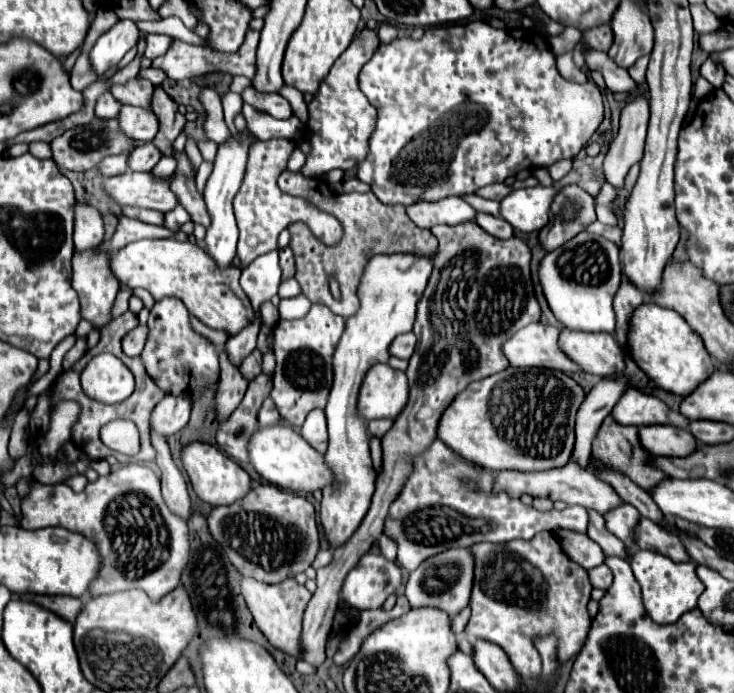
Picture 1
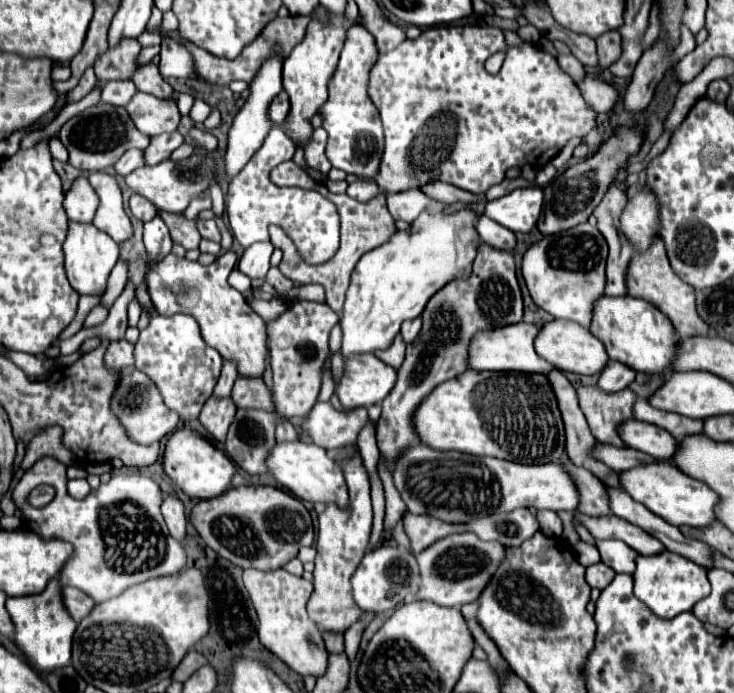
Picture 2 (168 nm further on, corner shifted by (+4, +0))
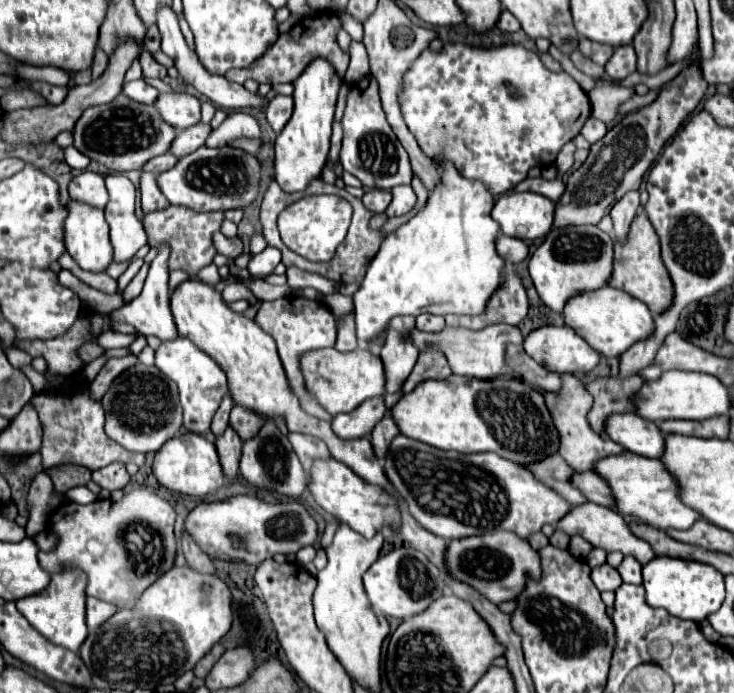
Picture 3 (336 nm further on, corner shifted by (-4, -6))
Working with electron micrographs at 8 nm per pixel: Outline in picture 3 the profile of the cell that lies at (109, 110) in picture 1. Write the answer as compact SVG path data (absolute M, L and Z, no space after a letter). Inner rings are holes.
M144 80L126 82L122 92L124 92L126 96L130 96L132 100L142 102L142 104L154 104L156 98L158 98L158 90L156 90L154 86L150 86L150 84L146 84Z

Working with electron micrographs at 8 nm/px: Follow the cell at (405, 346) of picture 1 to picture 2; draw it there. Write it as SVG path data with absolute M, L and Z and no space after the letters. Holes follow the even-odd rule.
M414 318L414 320L408 320L408 322L404 322L404 326L402 326L402 330L400 330L400 336L402 336L404 344L410 344L410 342L412 342L412 340L418 336L418 332L420 332L420 326L422 326L420 318Z

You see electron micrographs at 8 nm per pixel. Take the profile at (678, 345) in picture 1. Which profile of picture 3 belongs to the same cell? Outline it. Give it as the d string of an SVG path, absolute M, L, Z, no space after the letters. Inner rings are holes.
M604 286L600 290L582 292L572 296L564 310L562 310L566 326L578 332L578 336L584 336L584 340L600 354L604 356L620 356L624 354L634 342L650 336L654 332L654 320L648 312L648 306L644 306L640 300L628 296L624 290Z

